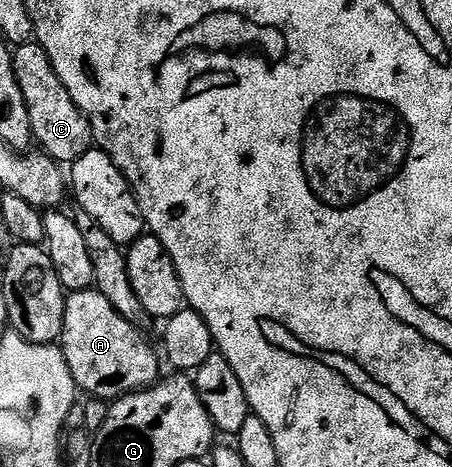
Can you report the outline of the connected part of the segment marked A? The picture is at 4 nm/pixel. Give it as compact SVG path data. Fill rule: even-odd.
M96 289L70 291L65 296L65 316L63 317L63 333L59 346L67 361L67 369L71 369L71 377L77 382L86 396L106 401L116 401L123 395L132 395L135 391L144 391L158 382L162 374L161 363L157 360L159 351L145 340L146 332L130 321L124 320L116 312L110 301Z

